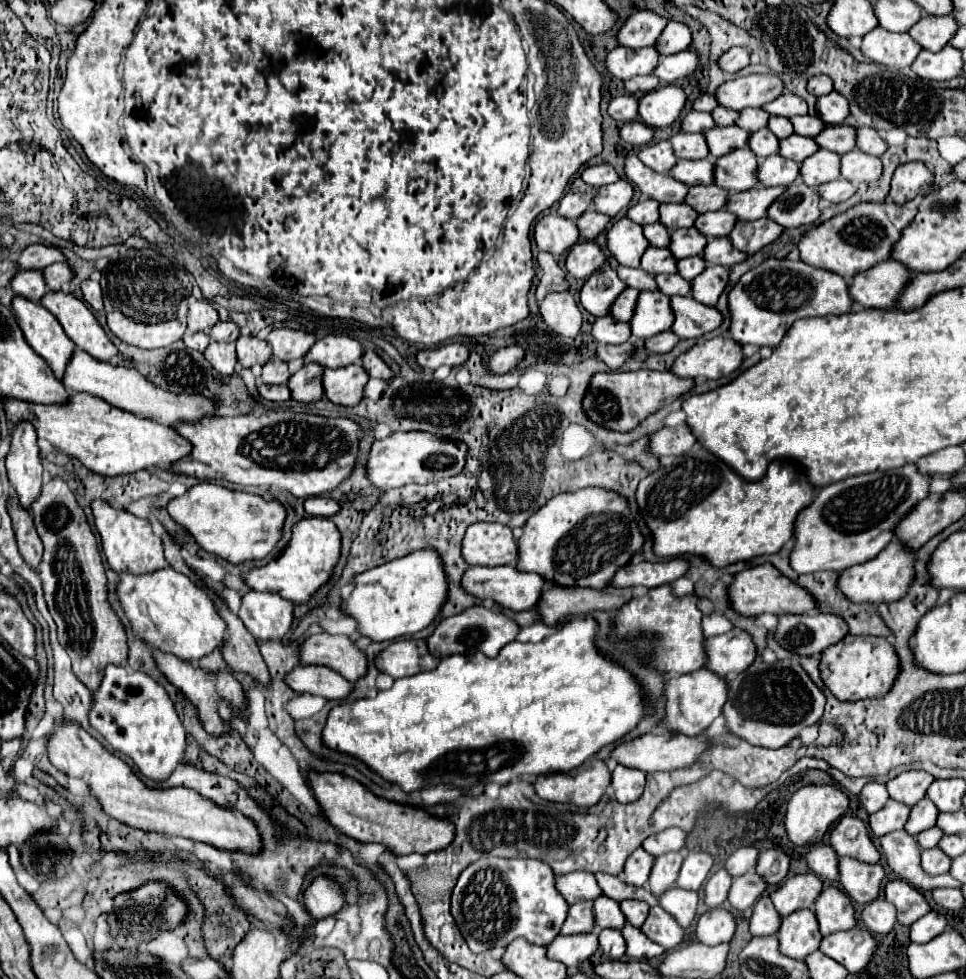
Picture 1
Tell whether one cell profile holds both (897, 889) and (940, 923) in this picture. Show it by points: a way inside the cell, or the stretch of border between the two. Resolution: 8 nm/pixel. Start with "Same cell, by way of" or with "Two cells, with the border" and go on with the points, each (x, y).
Two cells, with the border (910, 927), (914, 922), (916, 922), (916, 920), (919, 920), (922, 916), (928, 914), (928, 912), (931, 912), (931, 910)

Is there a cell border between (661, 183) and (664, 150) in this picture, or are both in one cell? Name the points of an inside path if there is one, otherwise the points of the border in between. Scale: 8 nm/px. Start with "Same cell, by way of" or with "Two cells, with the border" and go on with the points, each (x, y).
Two cells, with the border (636, 151), (640, 160), (645, 162), (646, 166), (649, 166), (652, 170), (662, 174), (670, 173)

